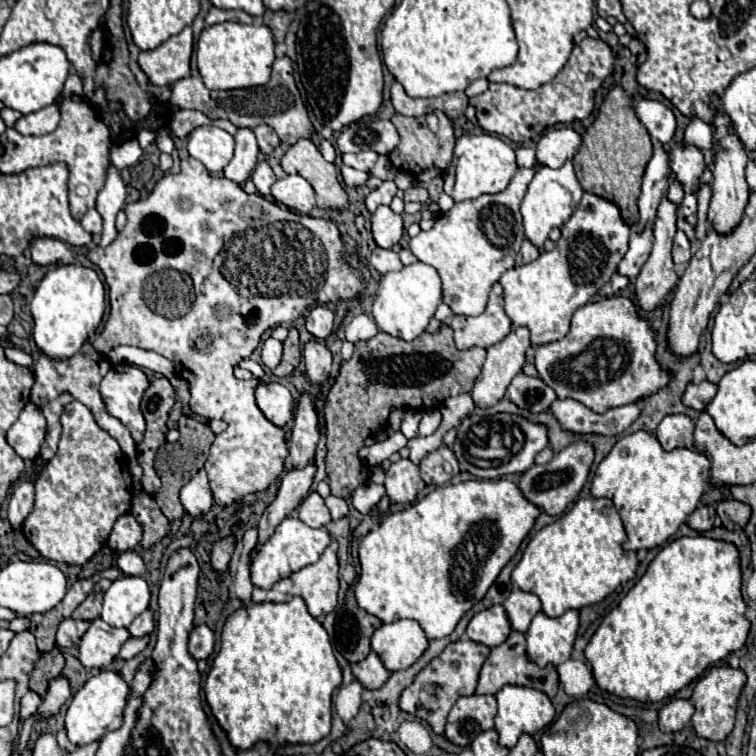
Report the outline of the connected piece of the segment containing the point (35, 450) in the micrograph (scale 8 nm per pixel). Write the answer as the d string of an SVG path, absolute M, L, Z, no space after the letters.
M29 402L21 410L19 420L9 428L7 442L23 460L33 460L37 458L41 444L45 440L45 428L47 424L45 424L43 412Z

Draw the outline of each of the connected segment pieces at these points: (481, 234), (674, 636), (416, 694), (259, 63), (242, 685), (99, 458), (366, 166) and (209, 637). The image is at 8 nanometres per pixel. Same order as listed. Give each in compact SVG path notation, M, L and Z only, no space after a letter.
M541 164L531 168L517 168L513 180L503 192L483 194L473 202L459 202L449 212L443 212L433 228L419 232L411 238L411 252L433 266L443 282L443 302L451 306L455 314L477 316L485 310L489 292L501 276L515 266L523 242L523 222L519 206L527 192L527 186Z
M683 536L673 540L671 544L663 546L657 556L653 558L653 562L649 564L647 572L643 574L643 578L625 594L625 598L619 602L619 606L615 610L611 610L603 622L599 624L597 632L593 634L593 638L589 640L587 648L585 648L585 656L591 662L593 668L593 676L599 688L617 694L621 698L633 698L633 700L663 700L663 698L671 698L675 692L679 692L681 688L685 688L689 682L693 682L695 678L699 678L709 666L713 666L717 660L723 660L729 652L739 650L749 634L749 626L751 622L747 620L747 604L741 596L741 564L739 564L739 550L735 544L731 542L723 542L723 540L715 540L715 538L707 538L707 536Z
M469 638L465 640L457 640L453 644L449 644L437 658L433 658L415 678L415 682L403 690L401 694L401 710L425 720L433 732L443 734L445 730L445 722L447 722L447 714L453 708L453 704L457 702L457 698L461 696L469 696L475 692L477 686L477 678L479 678L479 670L485 662L485 658L489 656L489 648L477 642L471 642Z
M221 22L207 26L197 40L197 68L203 84L211 90L233 90L261 86L271 76L271 64L275 60L275 40L271 30L261 26L245 26L239 22Z
M293 598L283 604L249 604L227 618L221 650L207 674L205 698L235 750L249 750L259 740L271 746L315 744L331 730L331 696L339 684L341 668L333 656L325 628L307 612L301 598Z
M77 400L67 404L61 416L61 424L63 434L59 450L43 466L41 476L35 480L35 508L23 524L23 534L41 552L41 556L55 562L83 566L101 550L103 542L107 542L115 520L131 510L131 472L121 446L115 442L115 438L97 426L91 410L85 404Z
M357 152L357 154L343 154L343 164L351 166L351 168L357 168L357 170L363 170L363 172L369 172L375 162L377 162L379 154L375 152Z
M205 624L195 626L191 636L189 636L189 652L195 660L207 658L213 652L213 644L215 644L215 636L213 630Z

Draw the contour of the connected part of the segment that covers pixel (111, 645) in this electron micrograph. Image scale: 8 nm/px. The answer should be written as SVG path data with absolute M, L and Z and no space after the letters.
M95 618L79 644L81 664L85 668L107 668L129 636L127 628L111 628L101 618Z

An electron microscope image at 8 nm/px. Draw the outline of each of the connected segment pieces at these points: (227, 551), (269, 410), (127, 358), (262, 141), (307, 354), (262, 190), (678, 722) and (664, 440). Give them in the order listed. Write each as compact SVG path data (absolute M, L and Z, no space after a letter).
M229 536L229 538L225 538L225 540L219 540L219 542L213 546L213 550L211 550L211 564L213 564L213 568L215 568L217 572L223 572L223 570L227 568L229 558L231 558L231 554L233 554L233 544L235 544L235 538Z
M261 382L255 390L257 406L265 414L267 420L271 420L275 426L287 426L287 422L293 418L293 396L291 392L279 384L279 382Z
M115 346L107 358L113 362L113 364L121 364L121 362L127 362L127 364L135 364L135 366L141 366L141 368L149 368L153 372L159 372L163 374L165 378L171 378L173 376L173 364L171 360L155 354L155 352L147 352L147 350L141 350L141 348L131 348L131 346Z
M261 124L253 132L257 136L257 144L259 144L261 154L271 154L279 146L279 136L275 134L275 130L271 130L271 126Z
M319 340L309 342L305 346L303 360L305 360L305 374L307 374L307 380L311 384L321 384L329 378L331 352L327 350L327 346L323 342L319 342Z
M261 160L261 162L257 164L257 168L253 170L251 180L253 180L253 184L255 184L255 188L257 188L257 192L259 192L261 196L269 196L269 194L271 194L271 186L275 184L277 178L275 178L271 166L269 166L265 160Z
M673 698L659 710L659 728L663 732L677 732L685 728L695 712L695 706L689 700Z
M669 414L657 426L655 436L659 438L665 450L675 448L693 448L693 430L695 422L685 414Z

